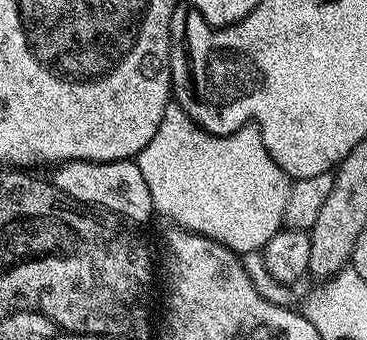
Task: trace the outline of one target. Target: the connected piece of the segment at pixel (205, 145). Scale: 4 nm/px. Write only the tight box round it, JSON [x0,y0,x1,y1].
[134,101,292,253]

